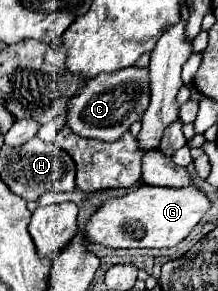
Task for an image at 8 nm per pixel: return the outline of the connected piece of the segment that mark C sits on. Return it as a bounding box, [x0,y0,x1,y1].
[67,66,149,142]

